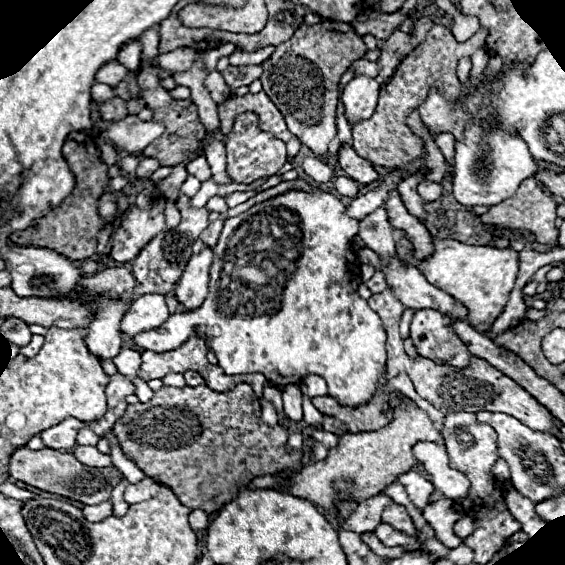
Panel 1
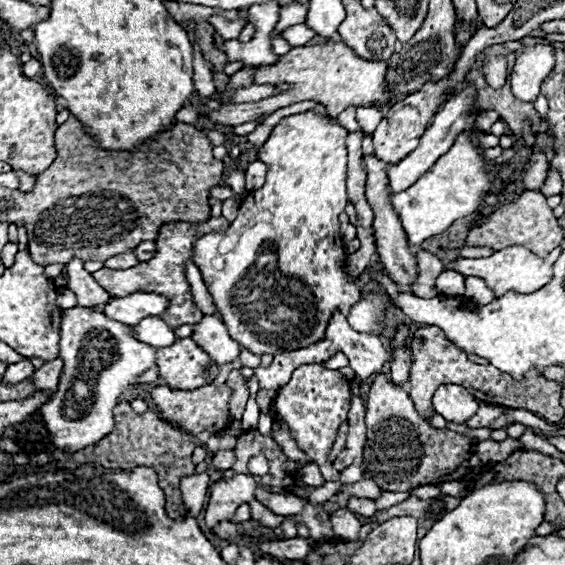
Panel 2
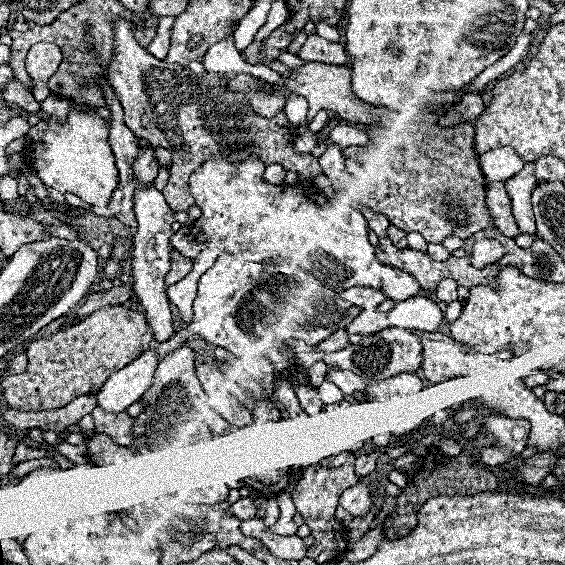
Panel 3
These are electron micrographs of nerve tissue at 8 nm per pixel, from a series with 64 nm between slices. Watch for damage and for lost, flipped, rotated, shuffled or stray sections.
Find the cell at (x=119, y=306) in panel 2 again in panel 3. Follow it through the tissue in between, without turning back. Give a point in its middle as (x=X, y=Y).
(x=244, y=224)

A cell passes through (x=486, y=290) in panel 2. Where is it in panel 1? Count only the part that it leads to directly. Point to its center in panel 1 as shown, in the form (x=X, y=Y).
(x=445, y=143)

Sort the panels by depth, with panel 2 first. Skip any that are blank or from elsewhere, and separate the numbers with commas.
2, 1, 3

